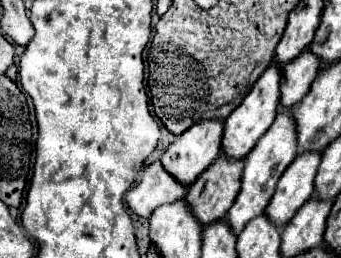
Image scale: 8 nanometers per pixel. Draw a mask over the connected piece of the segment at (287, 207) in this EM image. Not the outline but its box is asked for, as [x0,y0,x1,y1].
[266,150,322,226]

